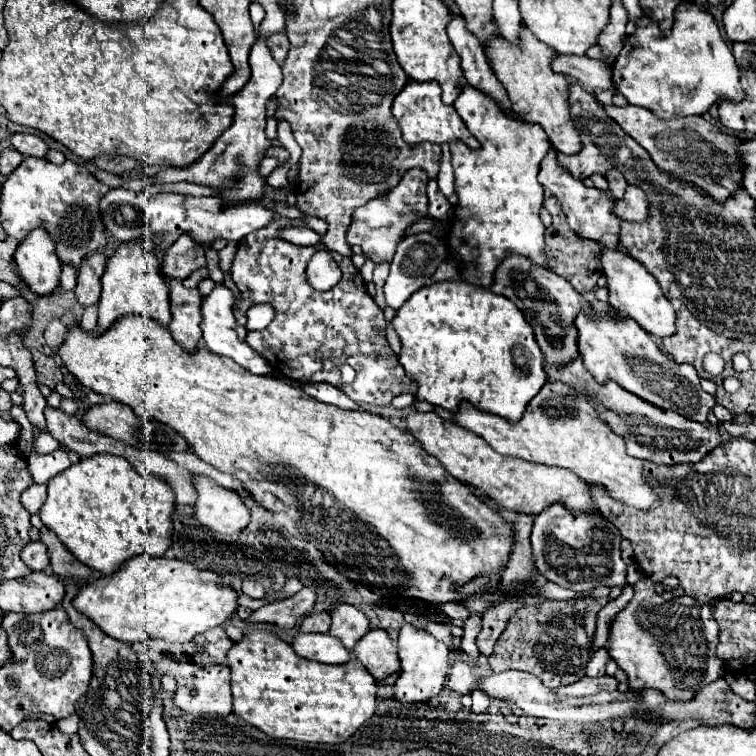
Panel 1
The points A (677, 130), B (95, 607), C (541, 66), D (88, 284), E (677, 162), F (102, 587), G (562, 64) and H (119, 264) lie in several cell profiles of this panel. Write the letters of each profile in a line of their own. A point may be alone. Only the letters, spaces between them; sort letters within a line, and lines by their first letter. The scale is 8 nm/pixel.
A E
B F
C
D
G
H

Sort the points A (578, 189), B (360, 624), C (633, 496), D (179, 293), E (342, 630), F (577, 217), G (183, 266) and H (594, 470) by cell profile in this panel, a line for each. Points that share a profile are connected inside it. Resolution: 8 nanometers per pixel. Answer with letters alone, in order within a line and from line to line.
A F
B E
C H
D
G

